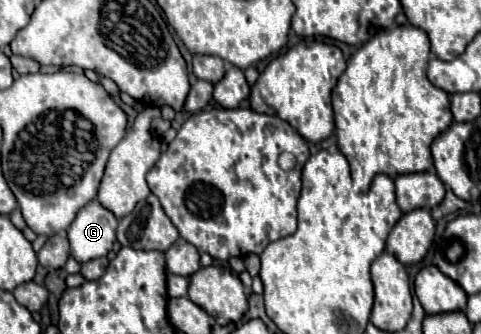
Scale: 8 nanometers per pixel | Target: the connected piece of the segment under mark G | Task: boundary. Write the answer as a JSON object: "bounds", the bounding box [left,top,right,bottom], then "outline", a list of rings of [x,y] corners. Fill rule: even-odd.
{"bounds":[68,200,118,262],"outline":[[[98,200],[88,202],[68,228],[70,254],[78,262],[106,256],[116,240],[118,218]]]}

